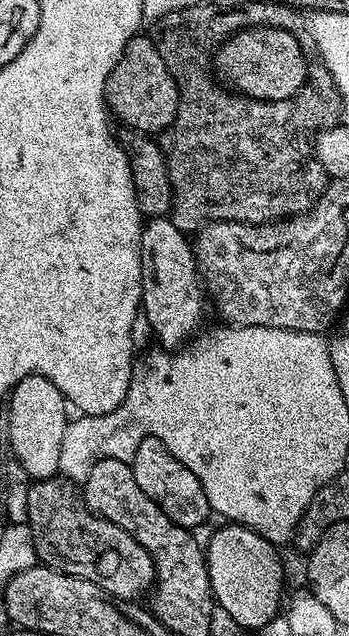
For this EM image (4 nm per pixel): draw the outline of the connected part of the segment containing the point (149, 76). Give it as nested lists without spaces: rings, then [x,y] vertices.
[[[146,34],[134,35],[123,50],[123,56],[113,65],[105,81],[103,98],[108,112],[115,115],[127,127],[139,131],[135,133],[163,133],[174,124],[179,104],[179,90],[175,79],[169,73],[154,38]]]

